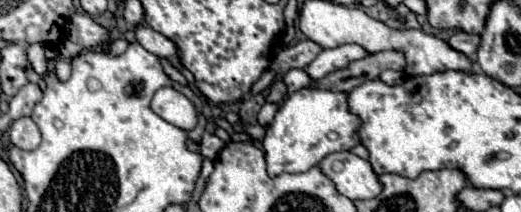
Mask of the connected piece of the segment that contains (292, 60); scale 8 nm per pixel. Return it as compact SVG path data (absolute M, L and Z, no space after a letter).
M309 39L299 41L291 47L283 47L279 55L273 59L269 71L266 71L252 86L250 94L259 94L273 83L276 76L283 76L283 73L287 73L289 69L305 69L319 53L321 47Z

